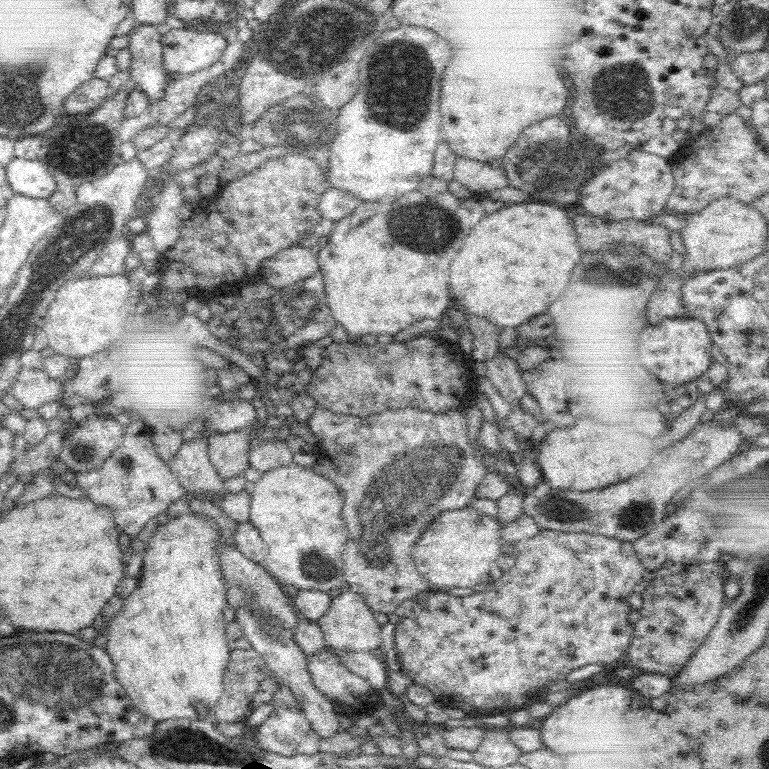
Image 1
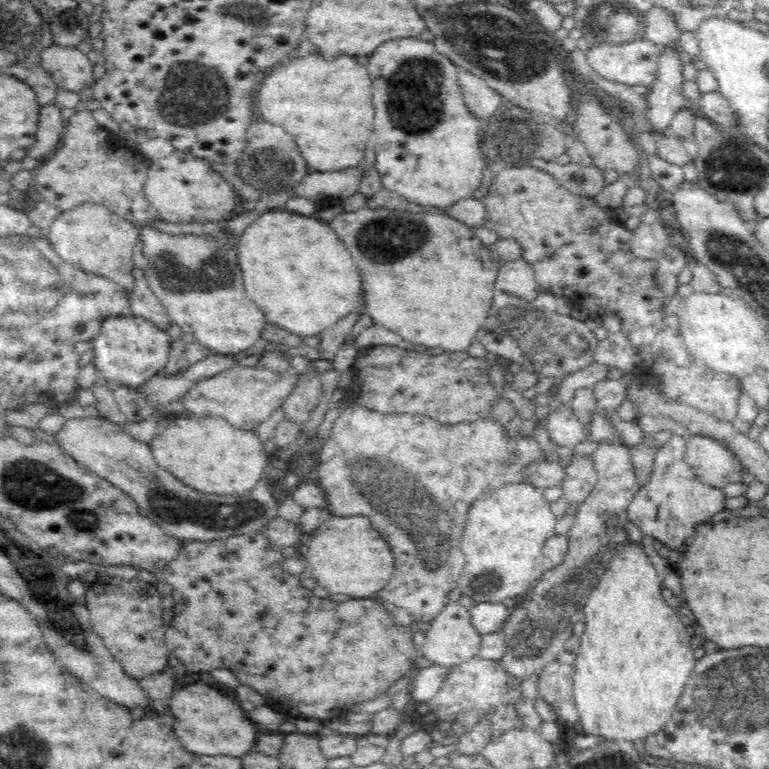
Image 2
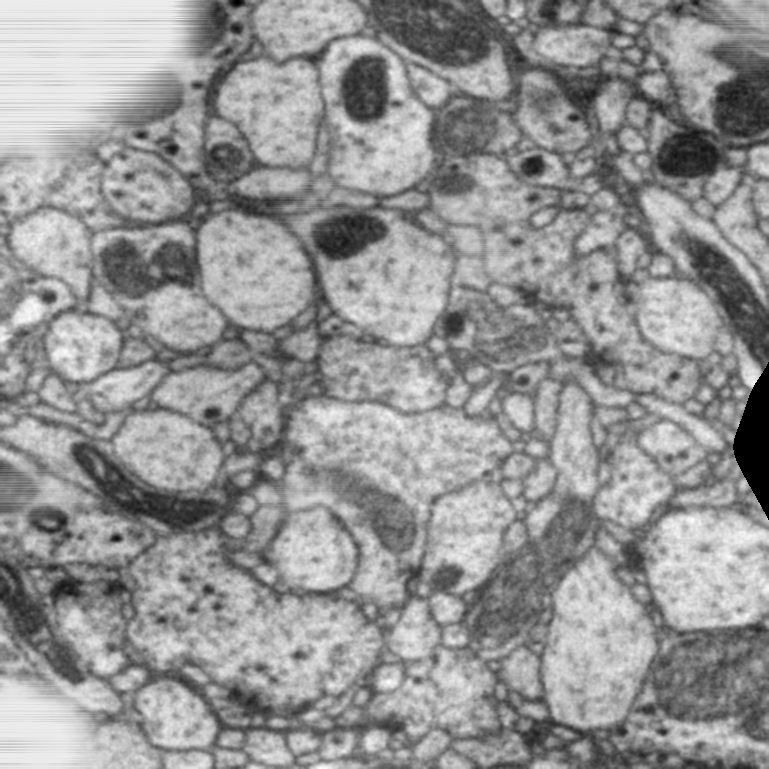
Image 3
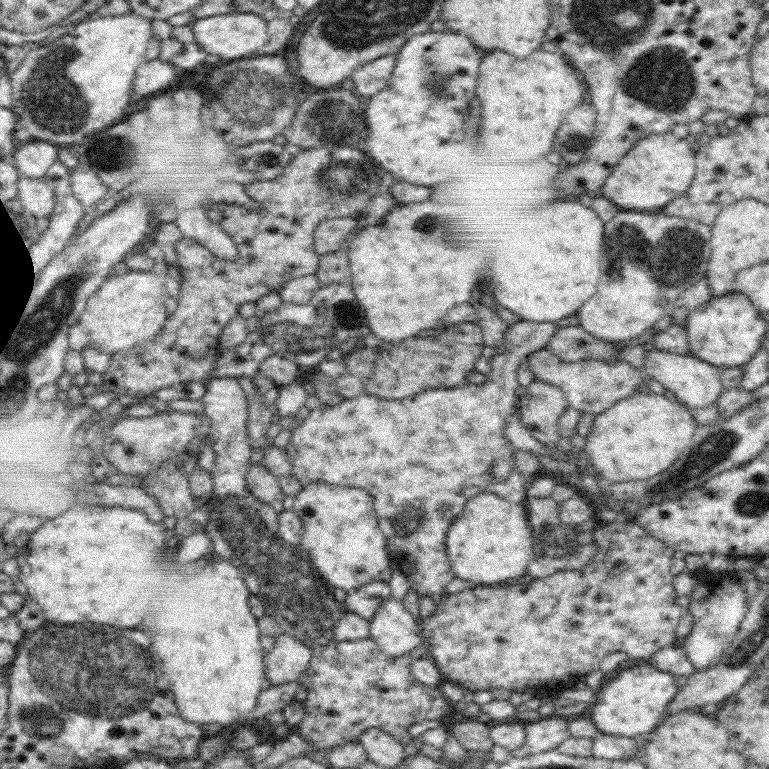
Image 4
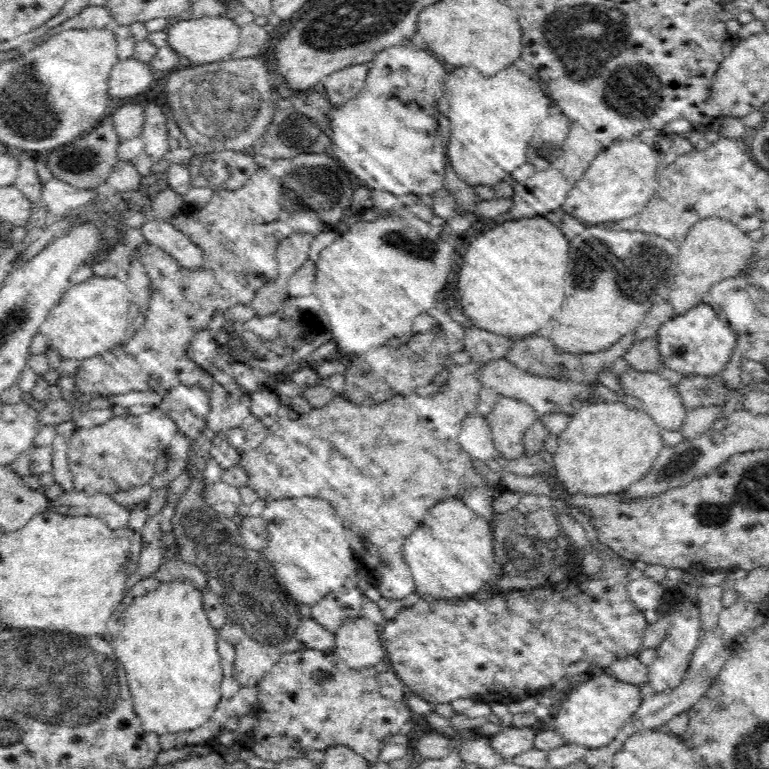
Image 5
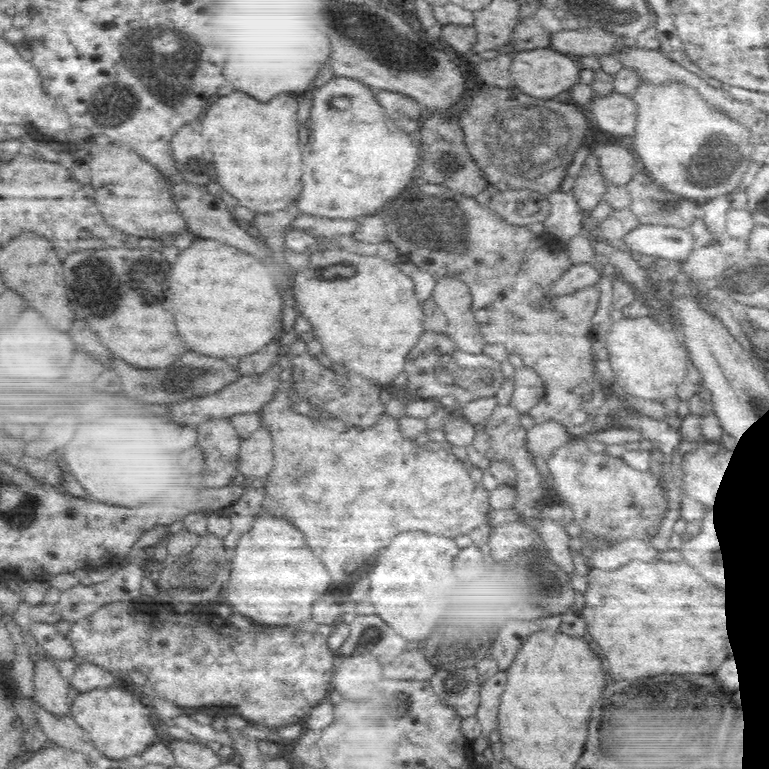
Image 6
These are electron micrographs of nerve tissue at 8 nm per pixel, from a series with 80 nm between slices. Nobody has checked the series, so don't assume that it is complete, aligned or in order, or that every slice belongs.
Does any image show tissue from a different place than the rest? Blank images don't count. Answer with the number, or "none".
none

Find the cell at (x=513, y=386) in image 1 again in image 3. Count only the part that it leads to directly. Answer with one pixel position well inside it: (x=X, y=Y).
(x=260, y=410)

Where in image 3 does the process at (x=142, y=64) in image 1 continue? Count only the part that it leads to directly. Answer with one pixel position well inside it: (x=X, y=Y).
(x=610, y=100)

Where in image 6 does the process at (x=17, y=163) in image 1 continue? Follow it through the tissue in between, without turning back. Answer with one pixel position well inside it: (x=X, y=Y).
(x=674, y=244)

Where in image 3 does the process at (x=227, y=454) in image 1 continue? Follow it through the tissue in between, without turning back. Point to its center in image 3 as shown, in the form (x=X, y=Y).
(x=538, y=483)

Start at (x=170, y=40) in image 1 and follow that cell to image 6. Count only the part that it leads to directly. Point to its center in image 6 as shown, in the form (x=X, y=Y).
(x=542, y=74)

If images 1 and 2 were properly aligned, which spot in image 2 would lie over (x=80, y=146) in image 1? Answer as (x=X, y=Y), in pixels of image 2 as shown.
(x=735, y=162)

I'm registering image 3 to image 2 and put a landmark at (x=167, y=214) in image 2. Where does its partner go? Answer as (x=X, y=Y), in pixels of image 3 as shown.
(x=121, y=212)

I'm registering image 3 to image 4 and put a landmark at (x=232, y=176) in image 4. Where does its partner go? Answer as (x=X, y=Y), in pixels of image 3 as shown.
(x=568, y=183)

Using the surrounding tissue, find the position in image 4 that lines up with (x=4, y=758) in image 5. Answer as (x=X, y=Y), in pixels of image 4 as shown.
(x=44, y=754)

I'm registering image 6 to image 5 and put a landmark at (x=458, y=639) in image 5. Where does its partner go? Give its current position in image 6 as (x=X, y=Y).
(x=260, y=661)

